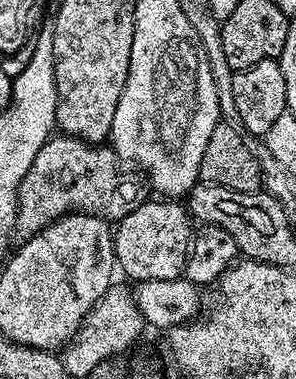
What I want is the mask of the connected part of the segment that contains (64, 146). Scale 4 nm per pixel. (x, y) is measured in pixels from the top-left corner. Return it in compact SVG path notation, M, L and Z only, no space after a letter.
M51 136L49 141L36 151L32 167L18 188L18 220L16 233L19 238L34 237L53 221L67 213L87 213L100 217L107 223L117 223L142 204L142 189L122 173L114 150L102 143L81 141L78 137Z

